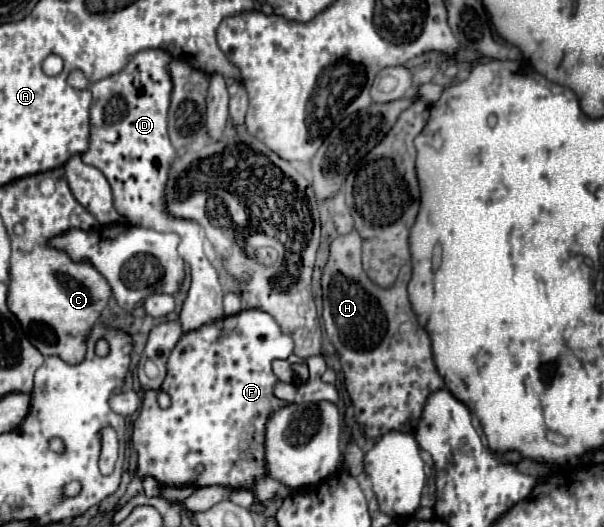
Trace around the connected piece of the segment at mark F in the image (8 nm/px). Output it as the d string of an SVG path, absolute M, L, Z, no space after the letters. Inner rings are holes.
M249 308L249 310L241 310L237 314L231 314L231 316L223 316L221 320L215 320L211 324L203 324L201 328L193 330L193 332L185 332L181 336L181 340L177 342L177 346L173 348L169 360L167 360L167 376L161 384L159 390L167 392L171 396L171 406L169 408L161 408L157 404L157 392L159 390L143 390L141 394L141 410L139 410L139 416L137 420L133 422L133 446L139 454L139 462L137 462L137 476L139 478L155 478L157 484L163 488L163 486L197 486L197 488L203 488L203 486L225 486L225 488L233 488L233 490L249 490L253 492L253 484L257 478L265 478L267 476L267 462L265 462L265 426L267 426L267 420L273 412L277 412L279 408L287 406L289 402L285 400L279 400L275 394L273 394L273 386L279 382L279 378L273 374L273 360L279 358L279 360L287 360L289 356L293 354L293 340L289 334L285 334L279 324L275 322L275 318L265 312L265 310L259 310L259 308ZM197 466L203 466L203 472L197 472Z

